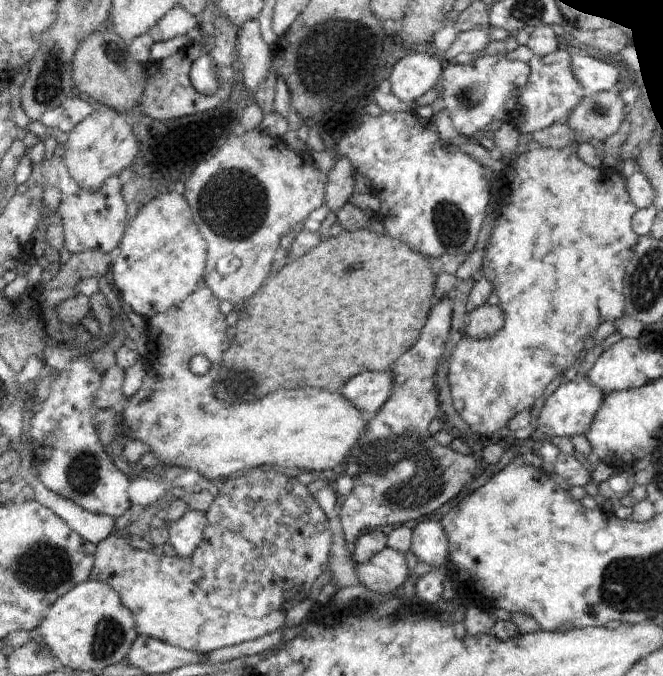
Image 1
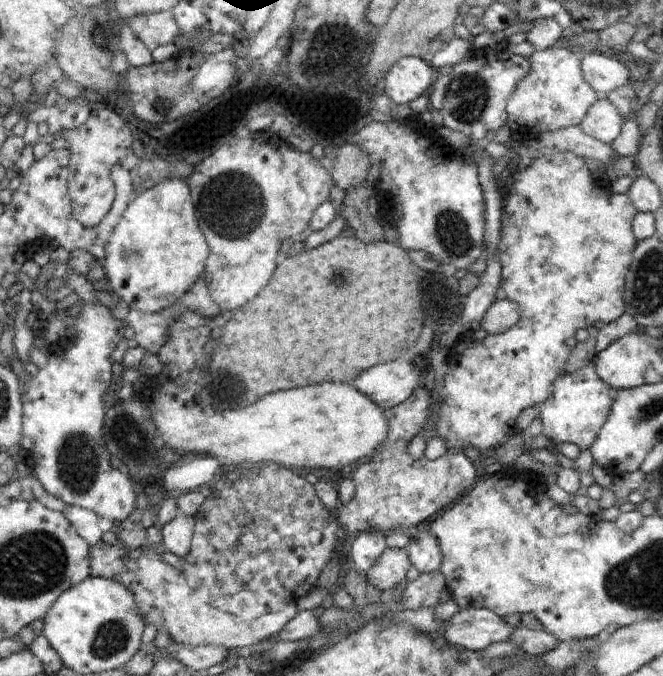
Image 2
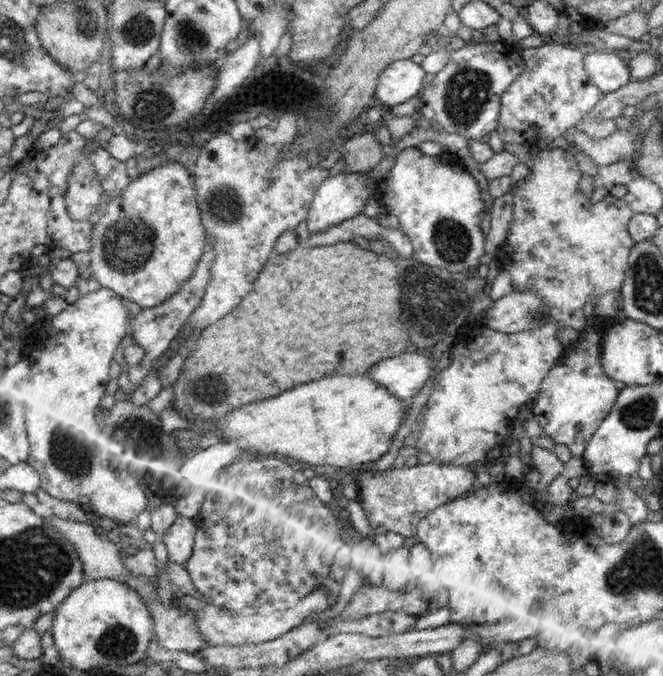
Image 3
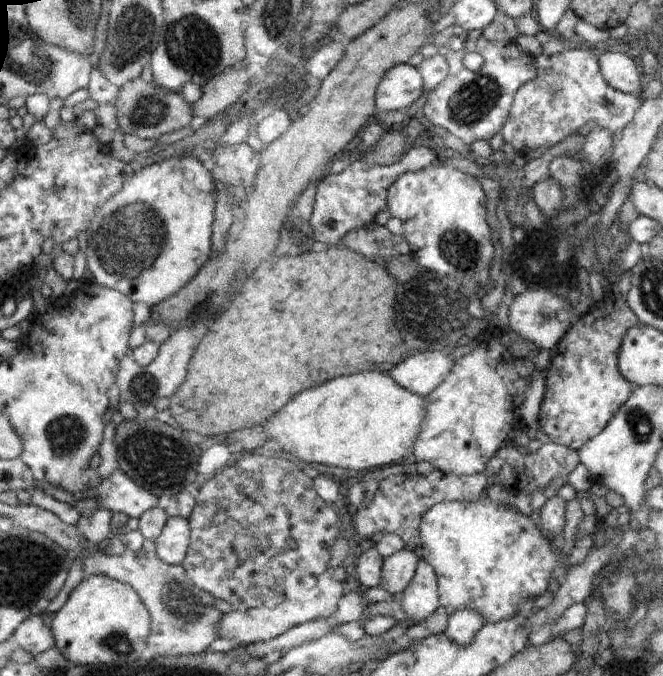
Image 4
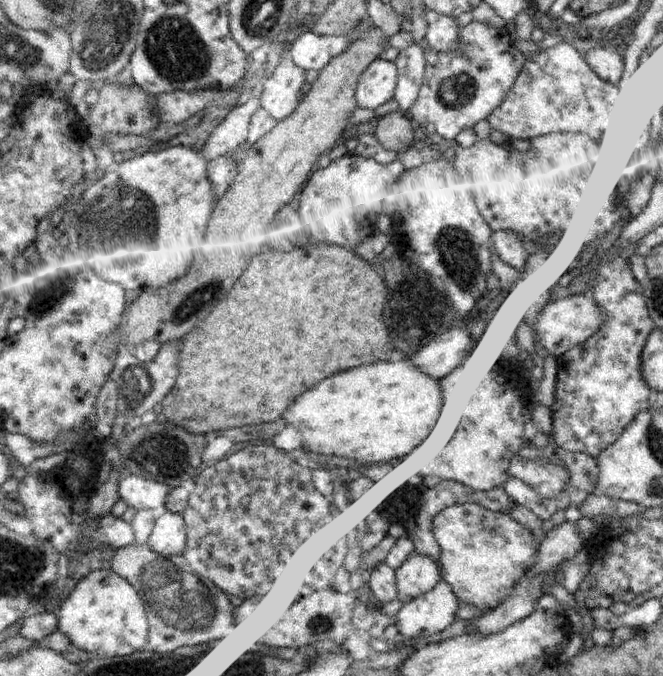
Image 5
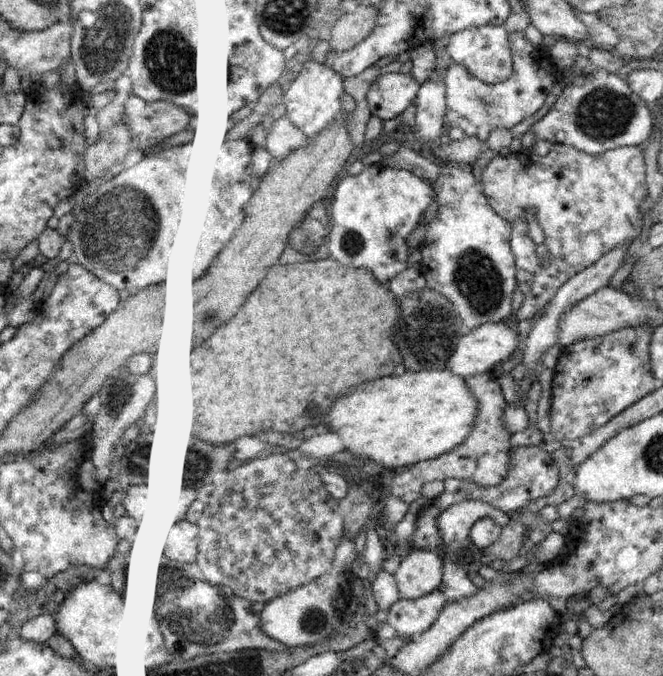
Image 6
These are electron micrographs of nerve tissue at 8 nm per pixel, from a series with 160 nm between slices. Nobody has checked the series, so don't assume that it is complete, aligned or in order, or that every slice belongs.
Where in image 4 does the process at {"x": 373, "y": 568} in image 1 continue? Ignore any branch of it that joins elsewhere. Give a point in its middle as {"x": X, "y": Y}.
{"x": 399, "y": 570}

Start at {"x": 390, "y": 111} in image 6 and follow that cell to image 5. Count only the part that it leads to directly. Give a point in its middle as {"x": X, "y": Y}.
{"x": 378, "y": 84}

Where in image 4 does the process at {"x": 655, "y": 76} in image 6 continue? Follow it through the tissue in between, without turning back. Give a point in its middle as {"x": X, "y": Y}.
{"x": 618, "y": 69}

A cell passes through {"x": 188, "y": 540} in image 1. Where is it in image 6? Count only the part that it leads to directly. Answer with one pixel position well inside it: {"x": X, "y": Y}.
{"x": 181, "y": 542}

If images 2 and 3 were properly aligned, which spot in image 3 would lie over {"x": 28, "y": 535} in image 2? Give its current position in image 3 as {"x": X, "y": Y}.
{"x": 32, "y": 537}

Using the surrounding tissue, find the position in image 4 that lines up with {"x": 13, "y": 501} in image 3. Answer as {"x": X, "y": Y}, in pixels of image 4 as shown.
{"x": 9, "y": 499}

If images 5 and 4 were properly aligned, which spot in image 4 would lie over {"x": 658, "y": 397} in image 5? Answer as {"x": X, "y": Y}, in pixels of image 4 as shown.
{"x": 643, "y": 389}

